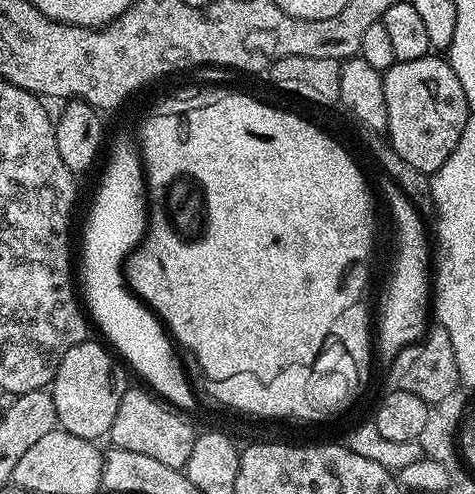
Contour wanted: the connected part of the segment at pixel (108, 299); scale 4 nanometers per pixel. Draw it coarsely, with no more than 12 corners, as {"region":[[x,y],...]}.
{"region":[[119,134],[83,230],[81,294],[118,357],[195,406],[163,323],[125,281],[146,229],[142,155]]}

